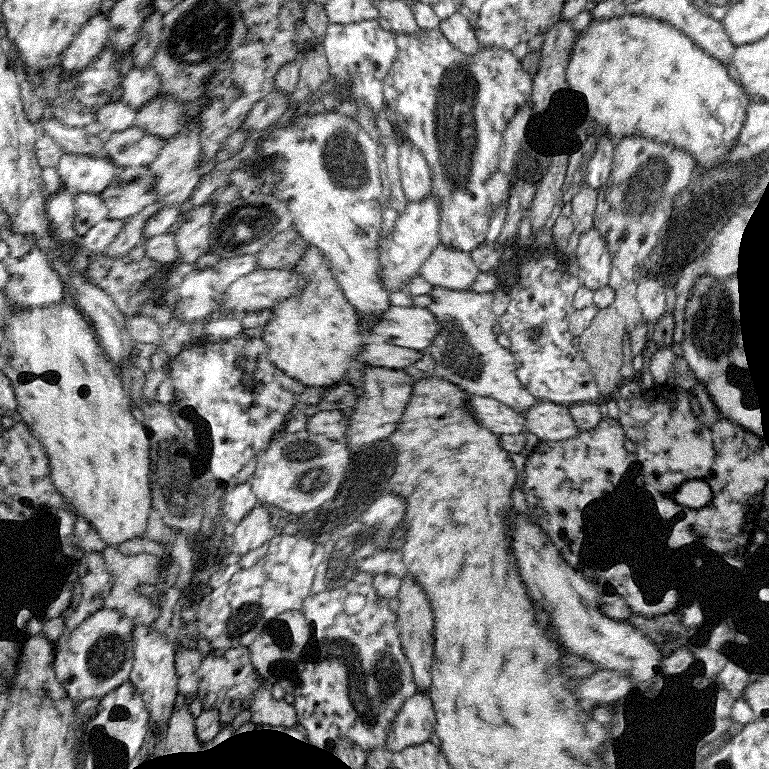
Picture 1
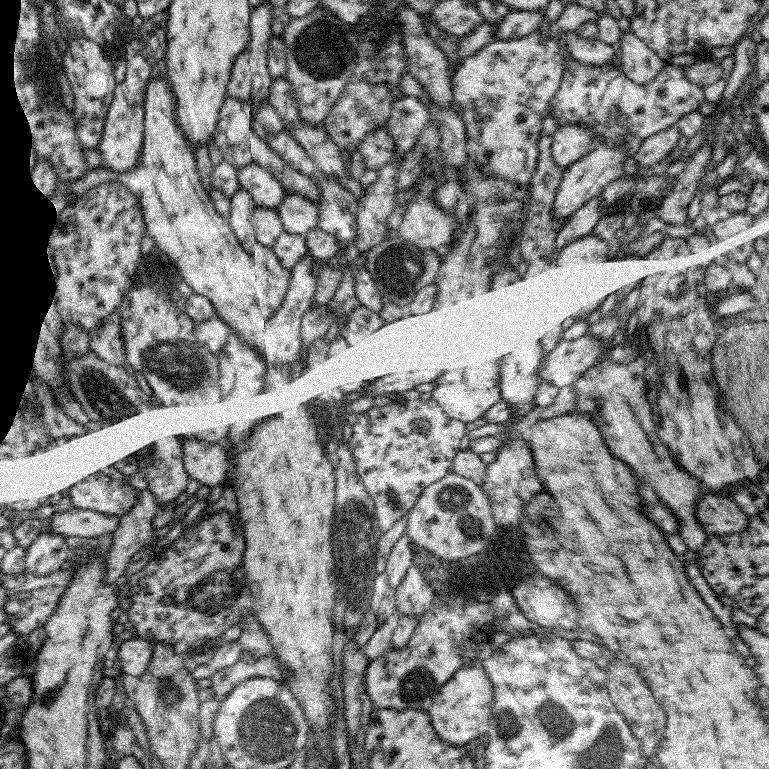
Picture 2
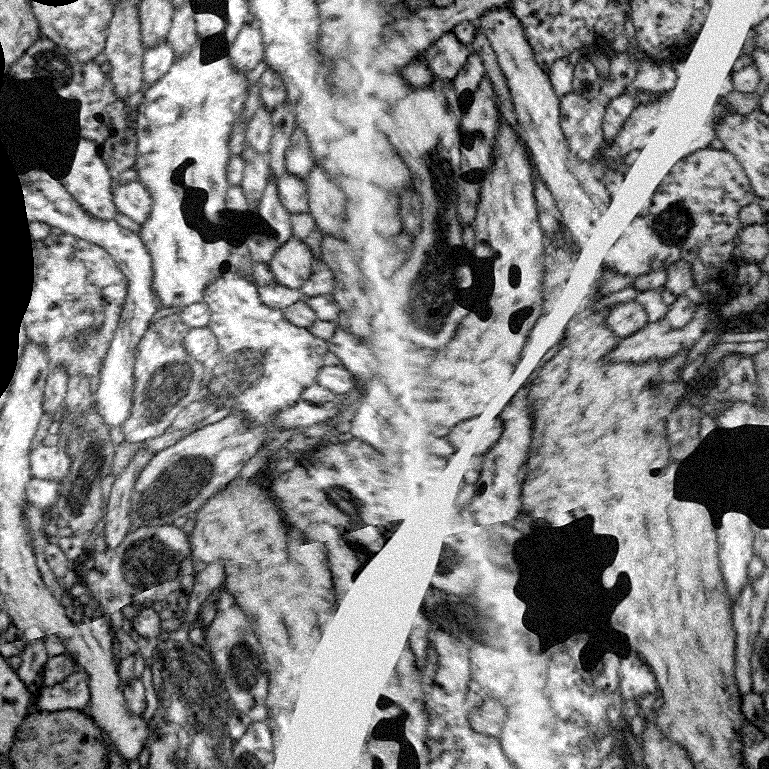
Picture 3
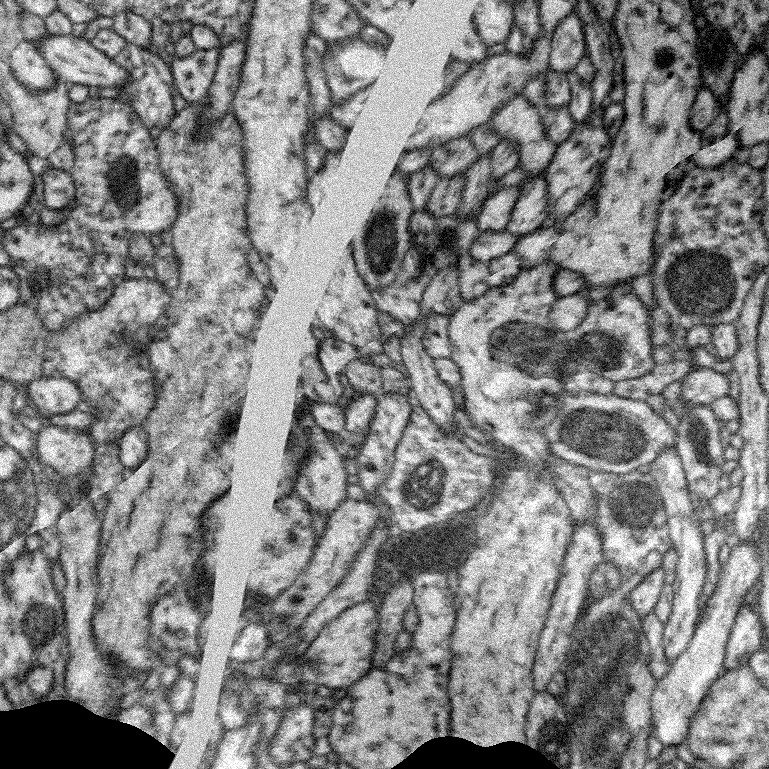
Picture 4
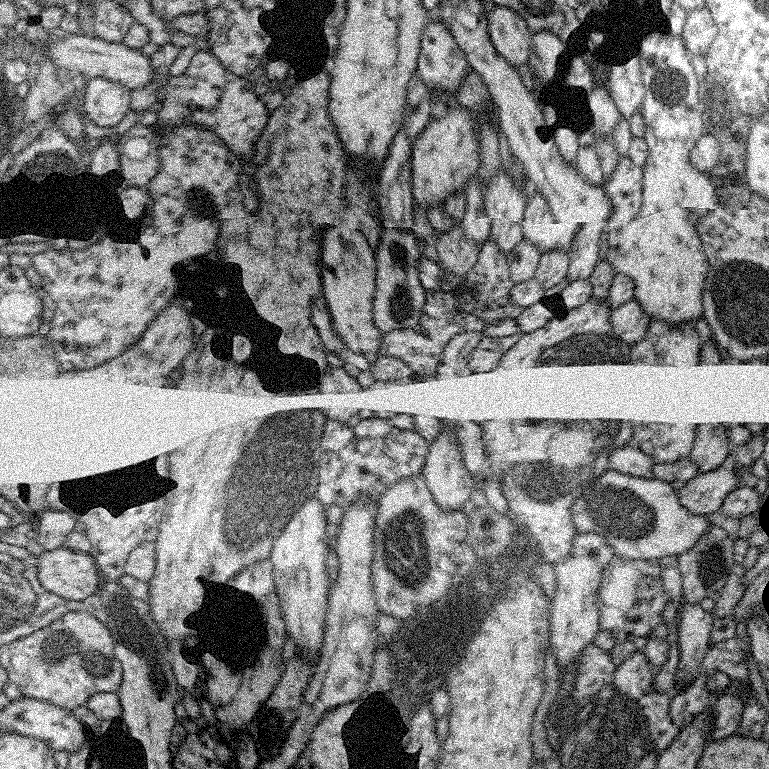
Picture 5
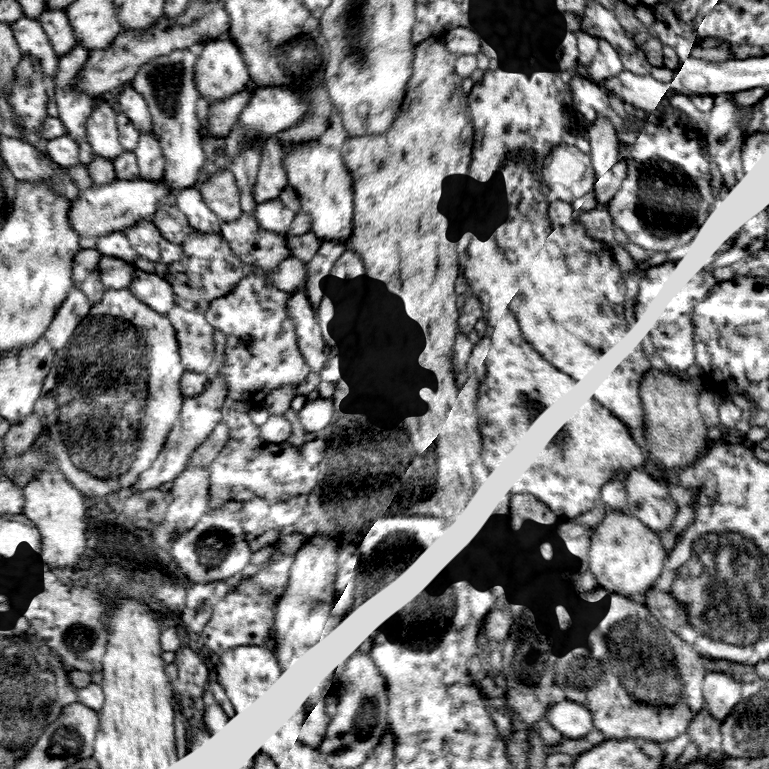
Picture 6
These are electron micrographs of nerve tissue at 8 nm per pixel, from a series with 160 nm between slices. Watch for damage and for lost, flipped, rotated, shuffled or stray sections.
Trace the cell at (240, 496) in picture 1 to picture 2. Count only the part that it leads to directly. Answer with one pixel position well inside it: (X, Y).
(401, 559)

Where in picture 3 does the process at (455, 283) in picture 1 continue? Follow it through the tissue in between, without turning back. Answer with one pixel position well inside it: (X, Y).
(630, 321)

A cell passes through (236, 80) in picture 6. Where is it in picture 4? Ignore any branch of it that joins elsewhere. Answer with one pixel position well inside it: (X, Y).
(492, 17)

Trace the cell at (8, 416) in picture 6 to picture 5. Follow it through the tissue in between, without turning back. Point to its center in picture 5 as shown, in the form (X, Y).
(667, 359)

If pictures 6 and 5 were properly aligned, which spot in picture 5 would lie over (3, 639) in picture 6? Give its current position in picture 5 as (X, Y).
(625, 723)

